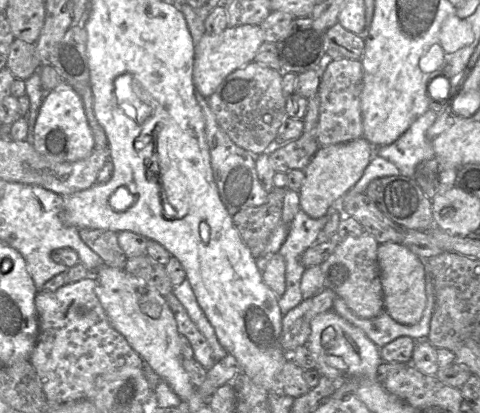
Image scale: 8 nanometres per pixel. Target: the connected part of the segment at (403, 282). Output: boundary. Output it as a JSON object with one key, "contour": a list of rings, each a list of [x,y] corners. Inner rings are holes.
{"contour":[[[402,243],[379,244],[377,254],[384,309],[400,324],[416,324],[421,319],[427,302],[423,260]]]}

